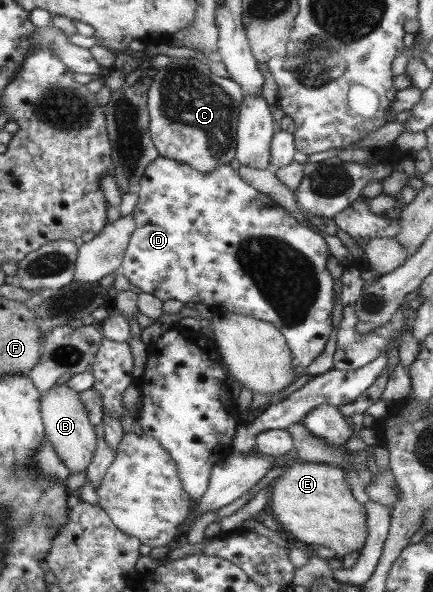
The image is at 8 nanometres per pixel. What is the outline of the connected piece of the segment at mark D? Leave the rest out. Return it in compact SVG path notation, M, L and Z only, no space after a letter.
M158 156L150 165L145 167L144 173L142 177L139 179L140 183L138 184L137 194L138 199L137 203L133 208L133 211L130 213L133 215L133 219L135 221L135 230L133 231L133 235L129 239L129 245L126 246L125 249L125 257L122 260L120 269L122 270L122 275L128 280L130 285L130 289L142 293L147 293L148 295L153 295L161 300L166 299L174 299L174 301L180 301L180 303L188 303L188 301L192 301L192 303L202 303L207 308L218 308L222 311L236 313L236 315L246 315L246 317L250 317L252 319L258 319L258 321L266 321L266 323L274 324L274 327L278 328L281 335L285 337L286 344L289 345L290 352L293 353L292 366L294 367L294 379L297 379L299 376L304 375L306 372L306 367L309 367L311 363L313 363L314 359L318 358L320 355L320 351L322 351L322 347L324 347L324 343L326 343L326 339L328 339L328 335L326 333L330 333L330 313L332 313L332 307L337 307L337 305L332 305L330 301L332 301L332 277L330 277L330 273L326 271L326 257L328 257L328 253L326 253L327 247L324 247L324 240L320 234L316 235L316 233L312 233L312 230L307 228L304 224L300 224L296 222L294 218L288 217L287 213L284 213L284 209L280 209L276 203L272 203L266 195L262 192L258 193L257 188L254 188L251 184L248 184L238 175L236 170L233 170L229 164L219 165L217 169L211 171L210 173L198 173L194 171L192 167L188 167L185 163L180 163L176 159L168 159L167 157Z

